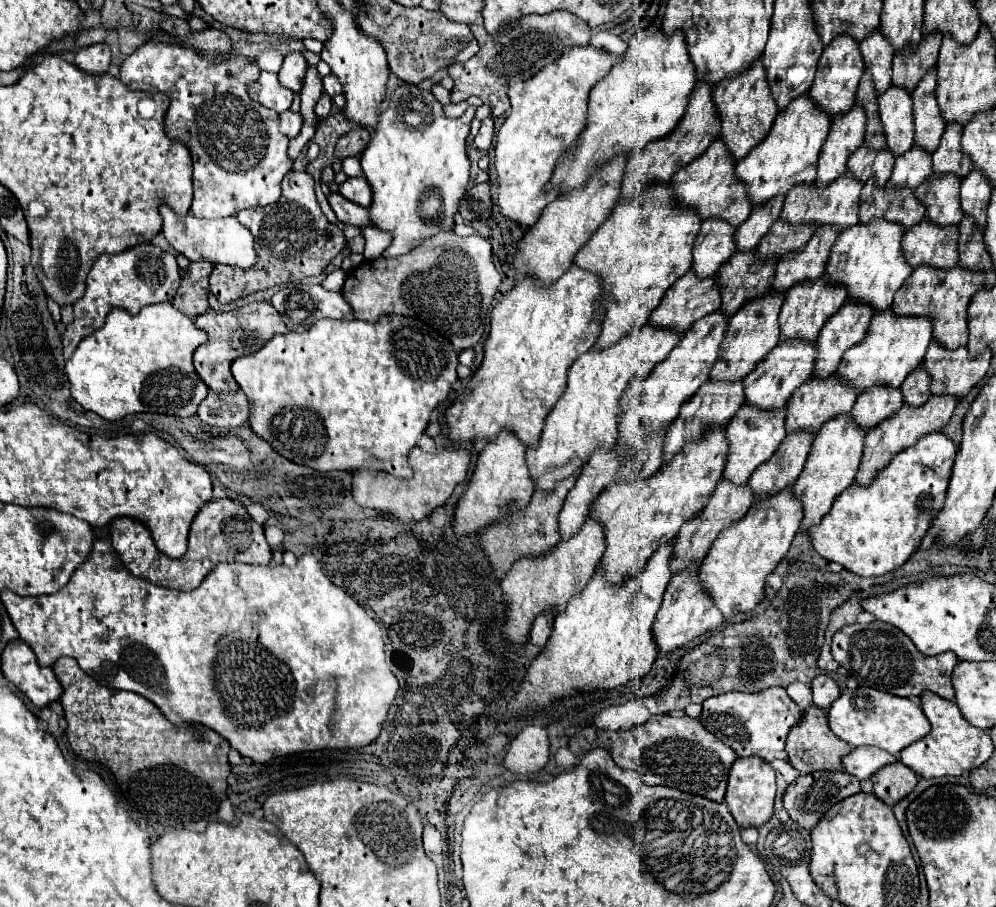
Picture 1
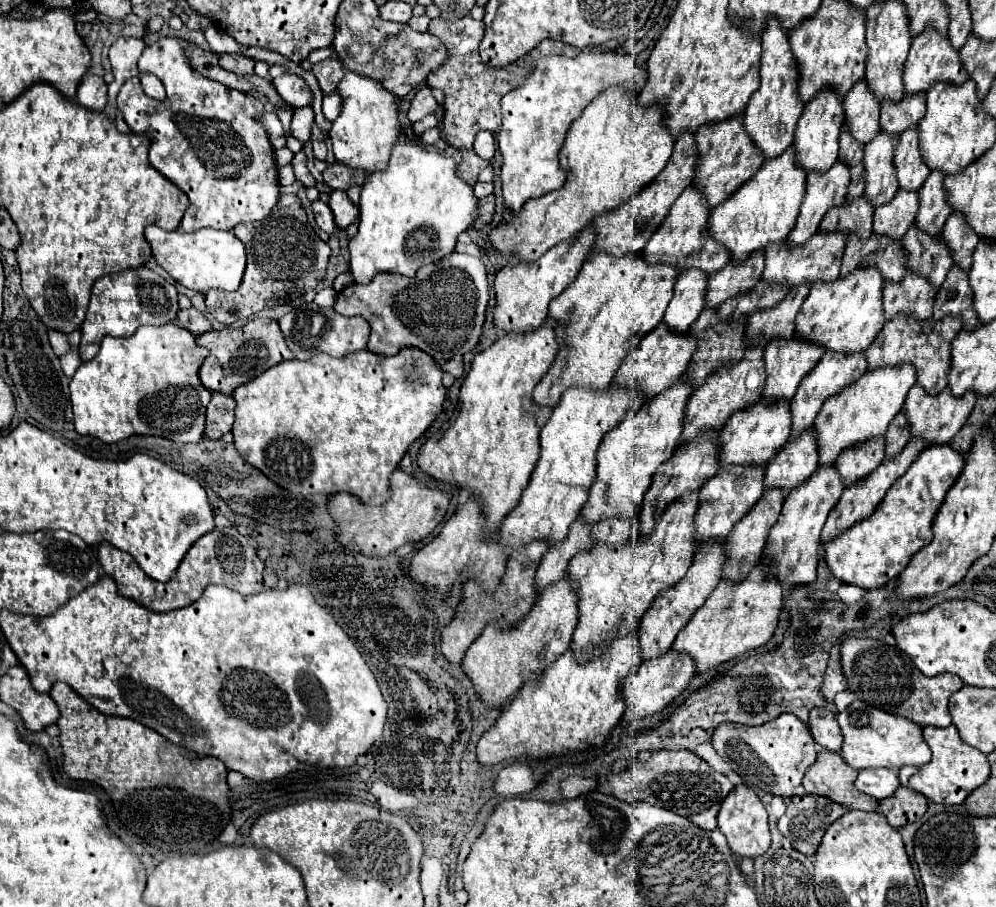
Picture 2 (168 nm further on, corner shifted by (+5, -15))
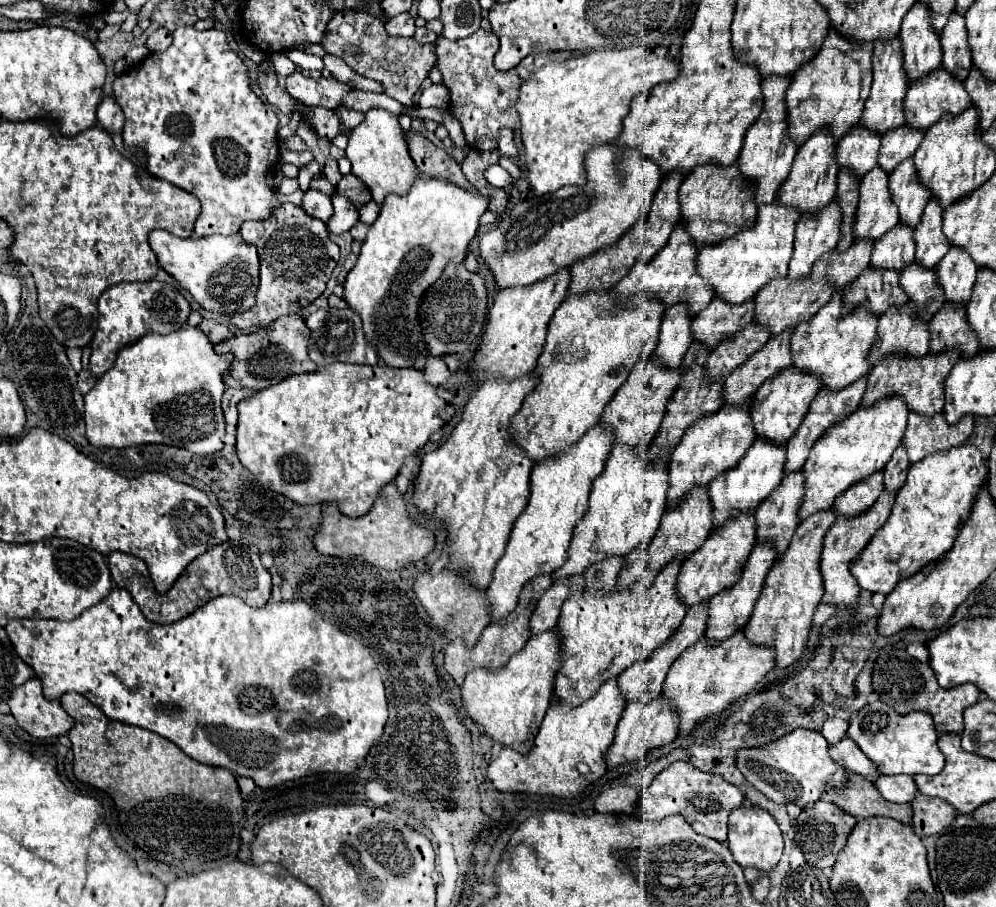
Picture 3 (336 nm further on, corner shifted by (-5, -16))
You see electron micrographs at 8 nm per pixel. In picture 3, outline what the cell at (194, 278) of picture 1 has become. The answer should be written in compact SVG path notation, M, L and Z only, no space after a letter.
M202 320L200 330L210 338L210 342L212 342L212 344L224 342L224 340L228 340L228 338L232 336L232 334L230 334L230 330L228 330L226 326L218 324L216 320Z

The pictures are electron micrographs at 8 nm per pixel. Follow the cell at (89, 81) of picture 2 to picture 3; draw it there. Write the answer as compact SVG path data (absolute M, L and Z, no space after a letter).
M104 98L98 106L98 122L108 134L122 134L124 112L114 98Z

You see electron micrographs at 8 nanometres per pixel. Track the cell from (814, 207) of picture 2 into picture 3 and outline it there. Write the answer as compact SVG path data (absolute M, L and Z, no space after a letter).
M836 200L816 220L798 220L796 224L796 234L794 234L794 254L790 258L790 268L788 268L788 278L804 278L810 274L812 264L822 258L826 252L834 250L838 244L840 236L840 210L836 208Z

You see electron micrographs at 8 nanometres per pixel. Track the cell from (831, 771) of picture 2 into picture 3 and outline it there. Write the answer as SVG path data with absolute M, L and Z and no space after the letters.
M848 774L848 788L842 788L840 792L828 792L824 800L836 802L838 808L842 808L844 812L852 814L858 820L870 816L886 816L902 824L912 824L910 804L892 804L884 800L876 786L870 780L864 780L862 776Z

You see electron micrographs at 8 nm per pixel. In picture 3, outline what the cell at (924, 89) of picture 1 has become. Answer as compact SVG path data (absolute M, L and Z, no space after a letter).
M908 158L892 176L888 178L888 188L892 194L892 202L898 208L900 224L908 228L916 228L920 224L924 206L928 204L928 192L916 184L916 174L912 172L912 158Z

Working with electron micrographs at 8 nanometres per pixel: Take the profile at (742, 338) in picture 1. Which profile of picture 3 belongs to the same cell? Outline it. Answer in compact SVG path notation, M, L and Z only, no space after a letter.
M748 404L744 406L724 406L720 412L712 416L704 416L696 420L686 434L682 436L682 442L676 446L672 460L668 464L668 508L676 508L688 492L696 486L708 486L718 474L732 470L738 466L738 462L744 458L746 450L756 440Z

